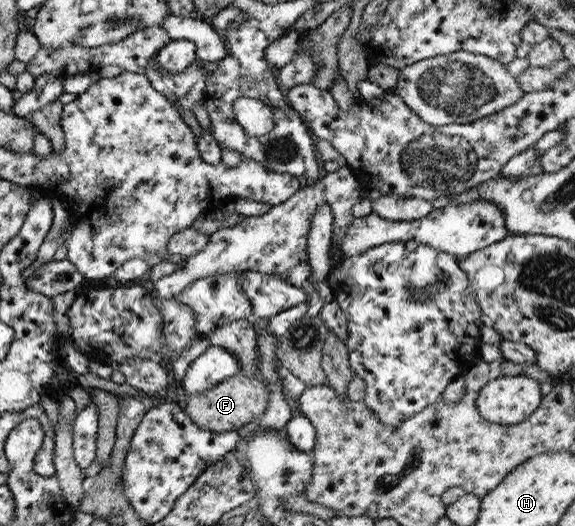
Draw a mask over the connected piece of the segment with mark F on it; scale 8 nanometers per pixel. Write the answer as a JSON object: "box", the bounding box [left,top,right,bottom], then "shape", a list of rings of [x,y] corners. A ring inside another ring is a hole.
{"box":[182,373,268,431],"shape":[[[236,373],[200,394],[188,394],[182,404],[182,410],[188,419],[208,431],[237,431],[251,420],[256,421],[264,413],[268,405],[268,396],[268,389],[262,381]]]}

